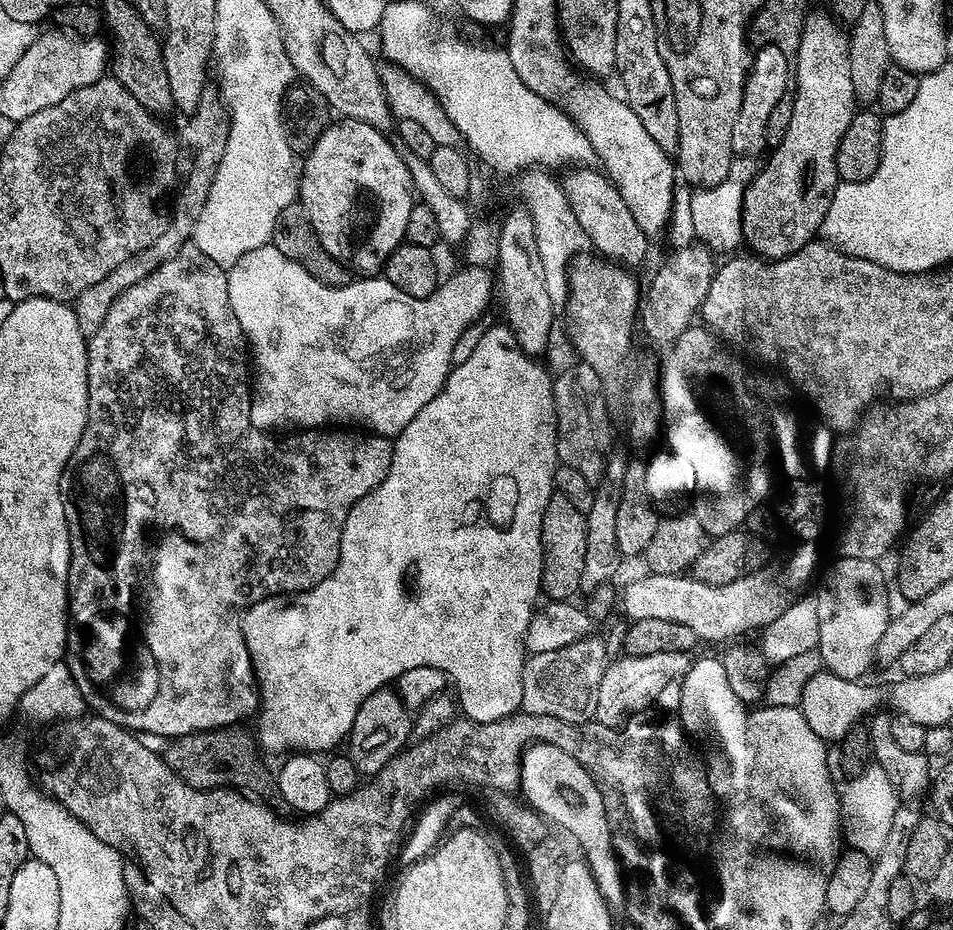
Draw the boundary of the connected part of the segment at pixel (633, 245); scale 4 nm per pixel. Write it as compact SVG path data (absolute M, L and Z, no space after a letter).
M580 166L568 177L562 180L564 196L570 204L570 210L574 212L574 218L578 218L578 226L582 226L584 239L589 245L597 248L599 255L605 260L611 260L617 266L623 266L629 270L636 267L644 260L648 252L649 241L634 222L626 202L613 188L611 183L603 175L591 172L591 167Z

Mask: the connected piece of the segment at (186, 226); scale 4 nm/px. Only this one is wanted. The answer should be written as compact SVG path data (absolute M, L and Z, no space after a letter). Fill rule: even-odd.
M205 94L200 100L200 105L187 117L188 120L180 128L180 133L175 133L176 154L174 157L174 176L178 183L174 188L174 195L170 200L170 215L167 217L162 234L146 250L126 258L122 266L114 266L102 282L94 282L94 286L86 286L82 294L78 294L74 301L74 311L78 318L78 330L82 330L84 337L93 336L106 318L110 306L130 286L142 282L146 274L158 270L162 262L166 262L173 254L179 252L192 239L192 227L200 213L200 206L206 202L210 194L210 186L214 182L216 167L228 137L228 120L222 115L222 104L219 99L211 100L211 95ZM180 180L180 185L179 184ZM176 192L176 197L175 196ZM172 212L172 217L171 217Z

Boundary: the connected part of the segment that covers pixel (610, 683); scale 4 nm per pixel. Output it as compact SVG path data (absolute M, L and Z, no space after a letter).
M687 652L642 654L641 656L624 654L613 659L605 667L602 682L598 686L594 709L595 723L614 728L623 724L629 716L635 716L651 709L648 707L659 701L664 687L673 683L681 674L687 672L689 663L690 656Z

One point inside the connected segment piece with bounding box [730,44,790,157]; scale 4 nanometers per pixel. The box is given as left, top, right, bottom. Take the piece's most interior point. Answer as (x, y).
(768, 77)

